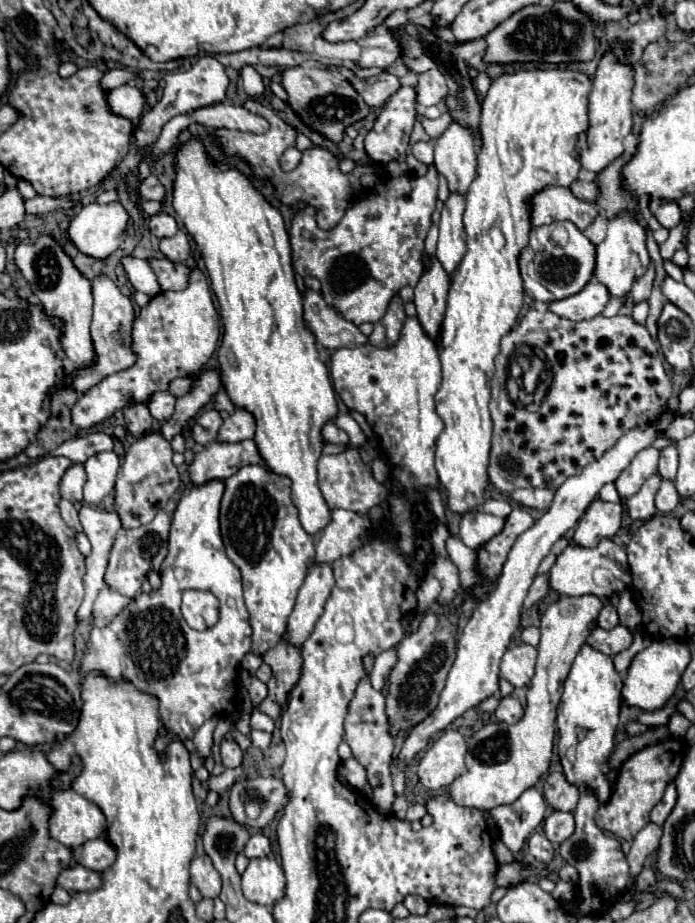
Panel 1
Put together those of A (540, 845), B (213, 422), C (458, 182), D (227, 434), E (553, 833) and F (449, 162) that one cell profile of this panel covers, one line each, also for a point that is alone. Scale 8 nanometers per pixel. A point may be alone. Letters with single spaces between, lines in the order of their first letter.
A
B
C F
D
E

